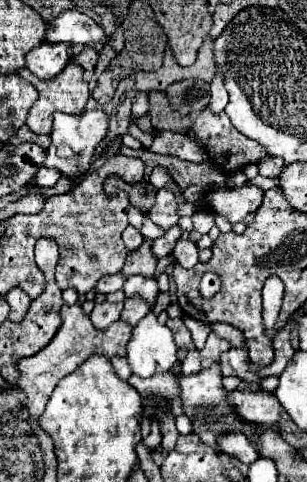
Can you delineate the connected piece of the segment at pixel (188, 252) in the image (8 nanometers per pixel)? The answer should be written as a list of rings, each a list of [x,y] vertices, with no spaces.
[[[183,232],[181,238],[177,240],[175,244],[175,250],[173,250],[173,258],[177,264],[181,264],[183,268],[193,268],[197,264],[197,244],[189,240],[189,234]]]

